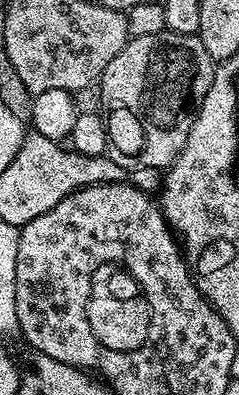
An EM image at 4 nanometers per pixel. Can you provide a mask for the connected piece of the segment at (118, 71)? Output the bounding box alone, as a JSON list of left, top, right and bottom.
[98,34,215,171]

